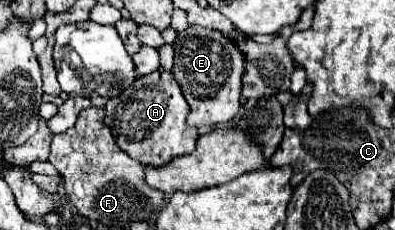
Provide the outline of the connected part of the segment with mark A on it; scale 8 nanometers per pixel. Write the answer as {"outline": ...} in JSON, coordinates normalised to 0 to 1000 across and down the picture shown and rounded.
{"outline":[[[397,300],[372,335],[347,335],[327,396],[266,457],[266,491],[296,630],[362,717],[423,717],[443,683],[484,674],[494,657],[499,570],[468,543],[478,457],[428,309]]]}

